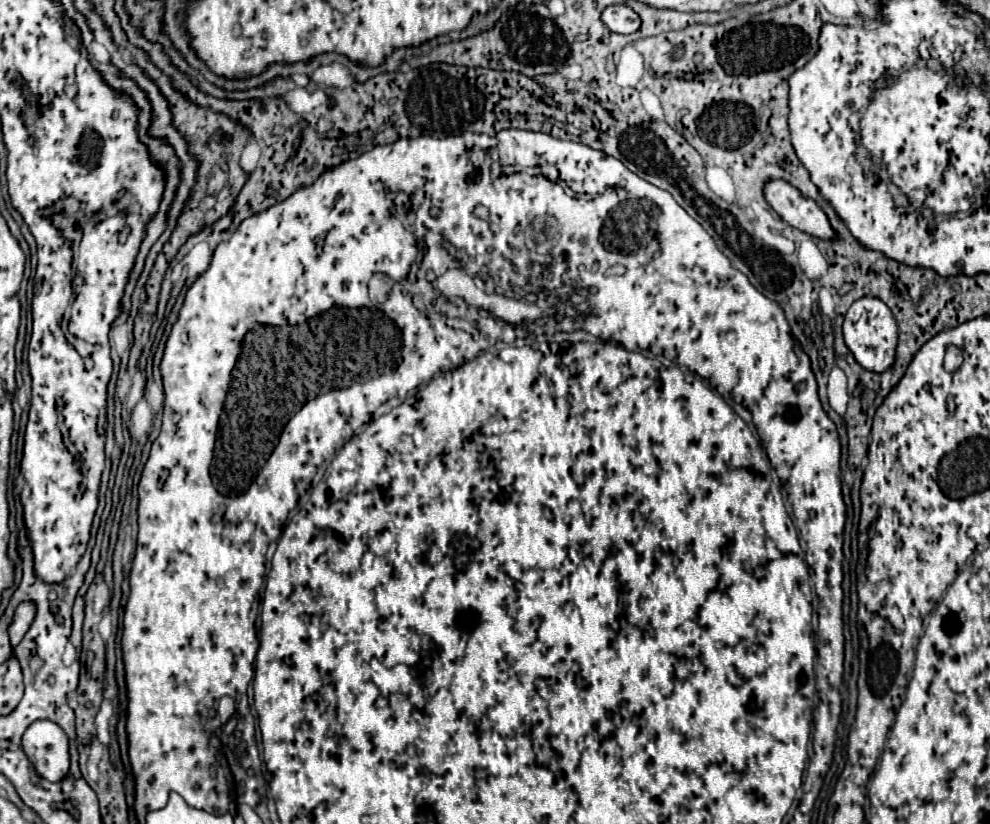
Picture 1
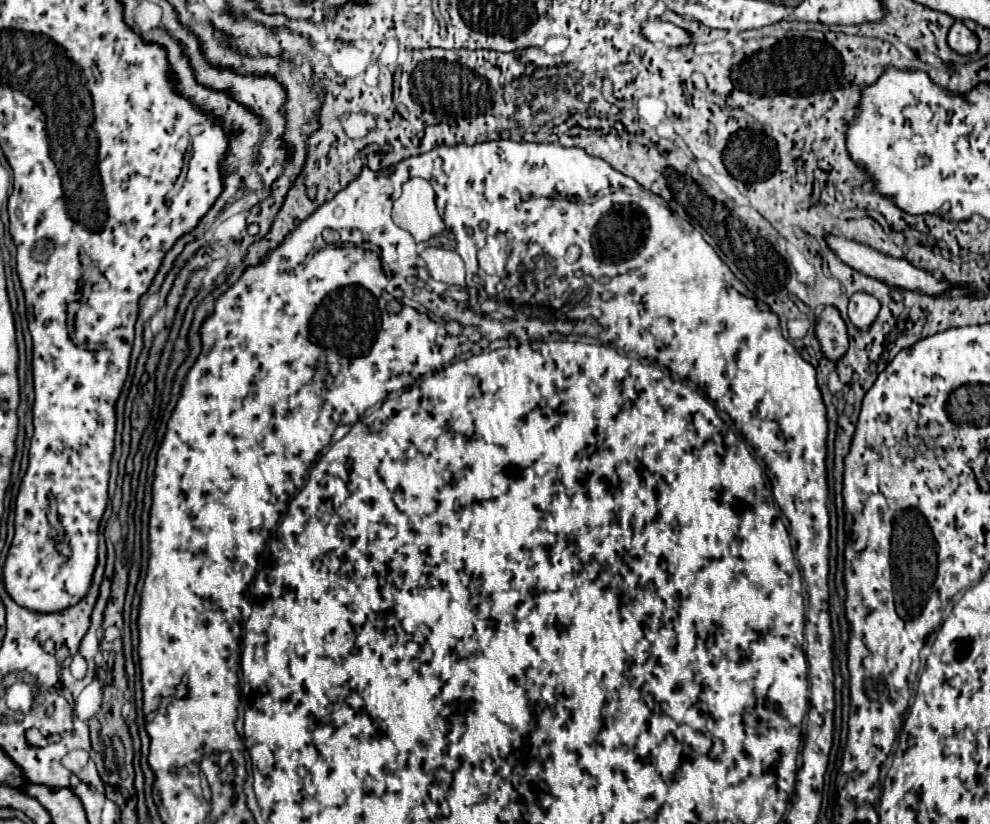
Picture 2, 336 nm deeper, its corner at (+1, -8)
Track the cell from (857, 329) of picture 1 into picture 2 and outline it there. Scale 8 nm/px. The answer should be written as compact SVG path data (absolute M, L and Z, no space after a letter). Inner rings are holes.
M856 292L852 298L850 298L850 304L848 304L848 318L850 322L858 328L858 330L866 330L870 328L876 318L878 318L878 312L880 312L880 302L866 294L866 292Z

